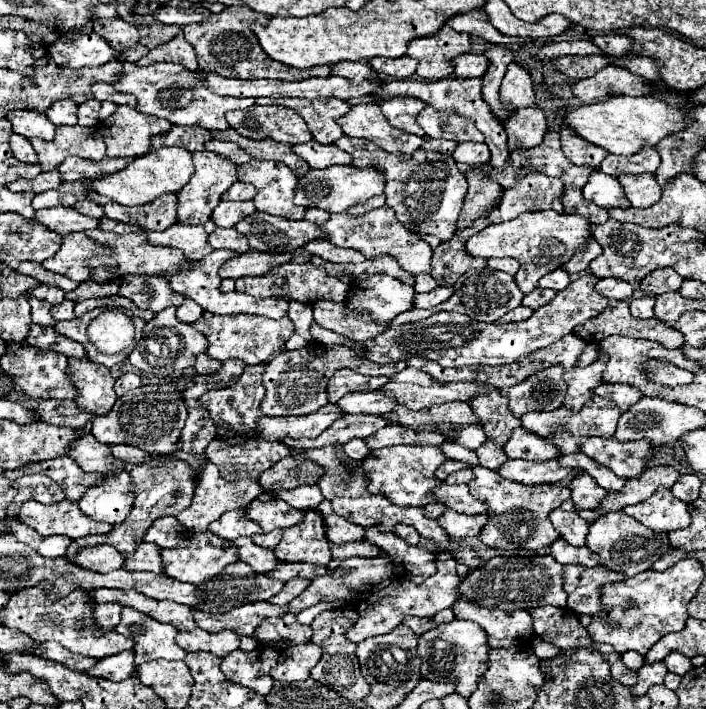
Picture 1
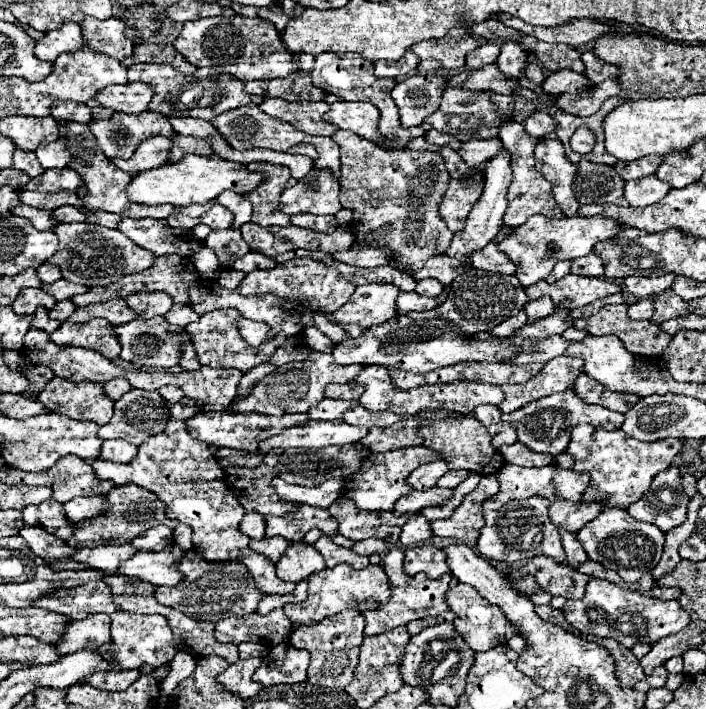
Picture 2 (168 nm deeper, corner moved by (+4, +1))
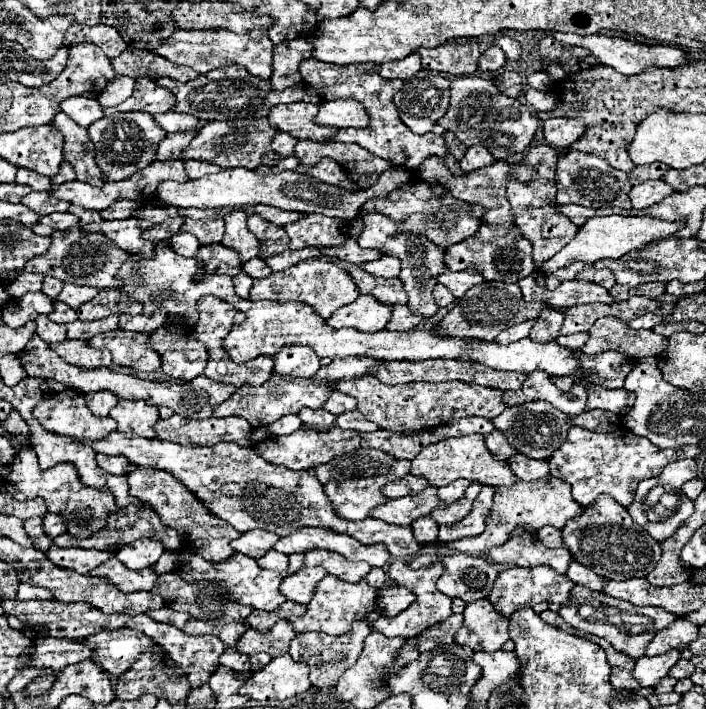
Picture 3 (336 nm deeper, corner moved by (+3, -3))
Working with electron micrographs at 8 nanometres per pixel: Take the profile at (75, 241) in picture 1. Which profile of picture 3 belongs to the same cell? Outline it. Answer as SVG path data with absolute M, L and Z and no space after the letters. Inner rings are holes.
M45 277L43 279L43 293L49 295L51 299L57 299L57 295L61 293L61 287L63 287L63 283L55 277Z

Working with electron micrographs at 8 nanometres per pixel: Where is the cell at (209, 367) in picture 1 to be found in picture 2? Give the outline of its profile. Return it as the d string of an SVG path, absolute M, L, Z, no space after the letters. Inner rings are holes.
M188 341L188 343L184 343L184 347L180 347L180 351L182 351L180 367L184 371L196 371L200 367L200 363L198 363L198 355L194 351L194 345Z

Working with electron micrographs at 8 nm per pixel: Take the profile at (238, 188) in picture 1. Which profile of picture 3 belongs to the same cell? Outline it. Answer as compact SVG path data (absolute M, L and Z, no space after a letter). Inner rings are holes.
M233 209L225 217L225 235L223 245L233 247L241 253L241 261L249 261L259 255L259 239L247 229L247 215L243 209Z

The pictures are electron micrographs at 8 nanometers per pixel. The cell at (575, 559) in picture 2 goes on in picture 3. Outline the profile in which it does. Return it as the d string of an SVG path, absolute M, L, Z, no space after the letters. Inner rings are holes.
M575 559L571 561L571 565L569 565L569 569L567 569L567 577L569 577L571 581L579 583L579 585L585 585L585 587L593 589L593 591L603 591L605 579L601 579L597 573L593 573L589 567L577 563Z

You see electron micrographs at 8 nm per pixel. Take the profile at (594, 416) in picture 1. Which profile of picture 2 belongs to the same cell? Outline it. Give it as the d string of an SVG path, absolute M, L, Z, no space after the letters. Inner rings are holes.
M572 389L548 395L548 397L538 399L538 401L532 401L528 405L524 405L522 409L516 409L514 413L508 413L508 415L502 413L502 419L516 429L518 441L524 443L530 451L550 453L550 455L558 455L558 453L566 451L566 447L570 443L570 431L578 423L590 423L594 427L602 427L608 431L618 429L624 423L622 413L614 413L614 411L600 407L600 405L588 405Z

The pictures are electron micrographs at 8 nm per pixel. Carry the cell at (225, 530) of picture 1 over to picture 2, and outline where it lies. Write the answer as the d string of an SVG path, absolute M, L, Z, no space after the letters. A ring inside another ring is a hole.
M246 513L240 523L240 531L244 535L248 535L250 539L264 539L266 537L266 519L256 513Z

